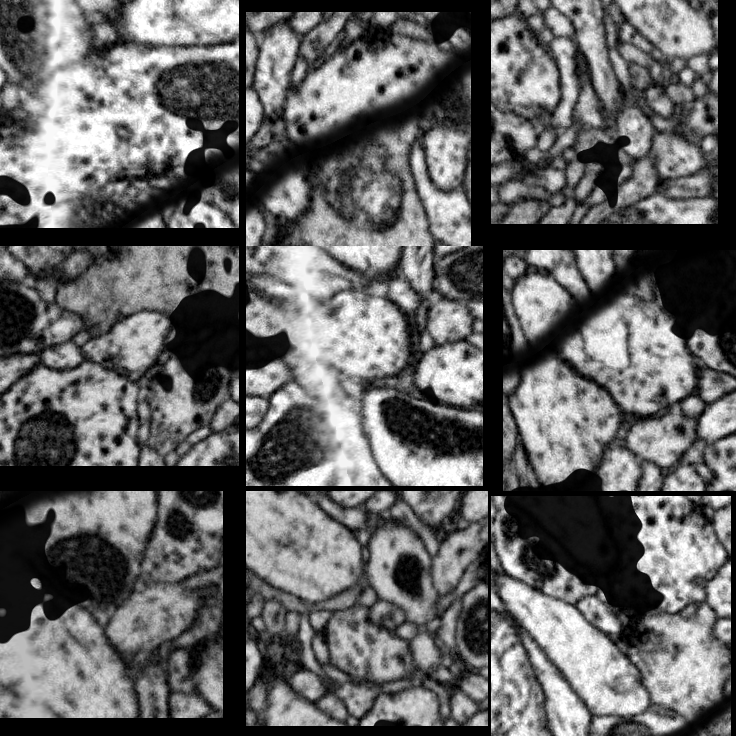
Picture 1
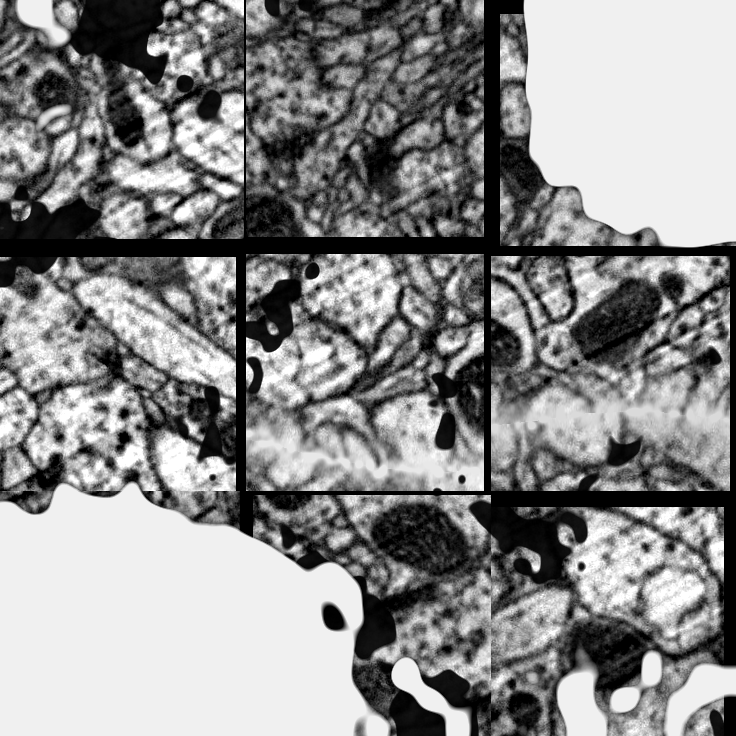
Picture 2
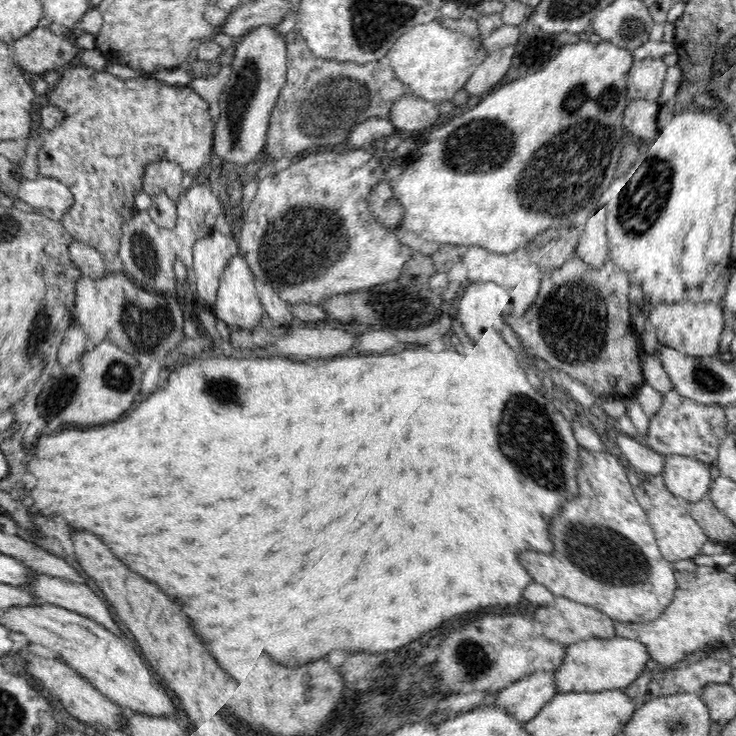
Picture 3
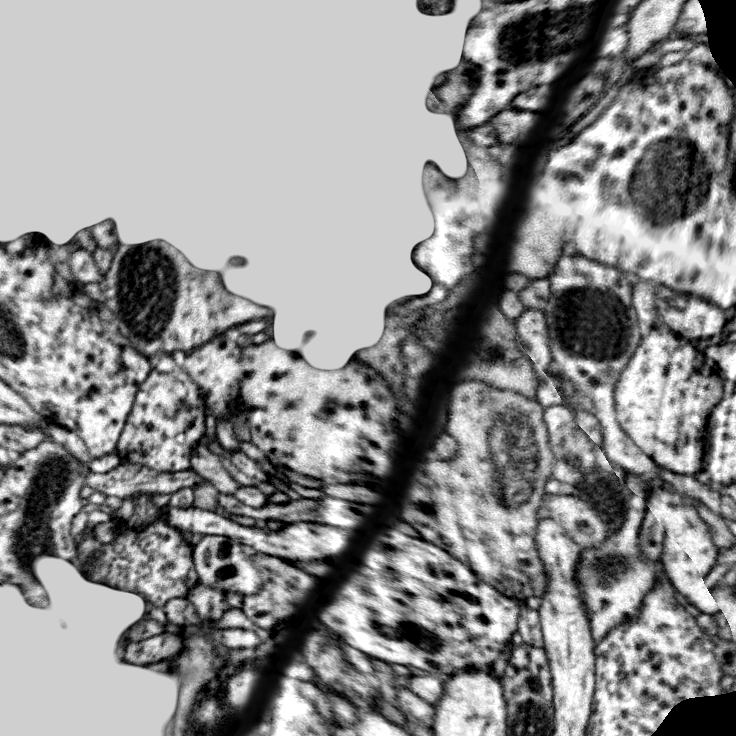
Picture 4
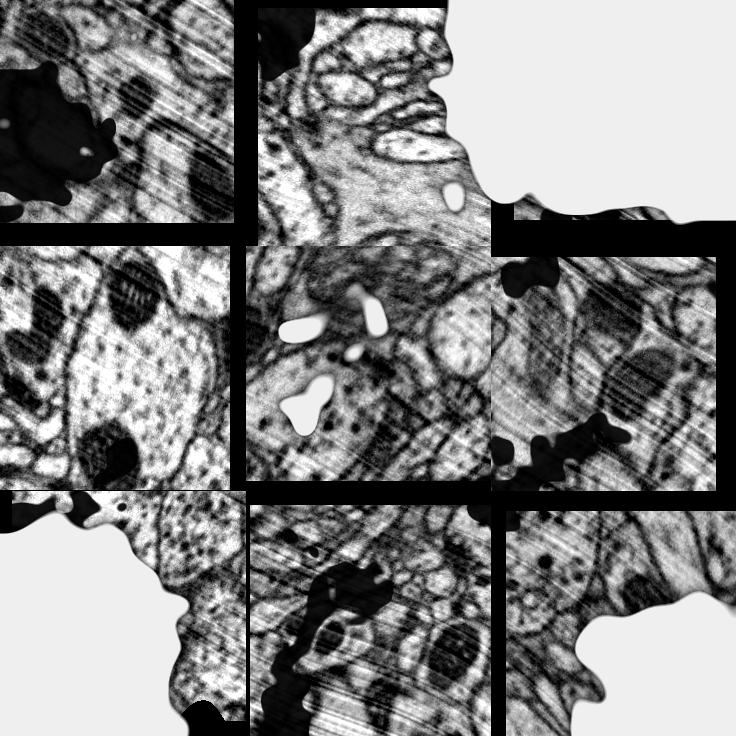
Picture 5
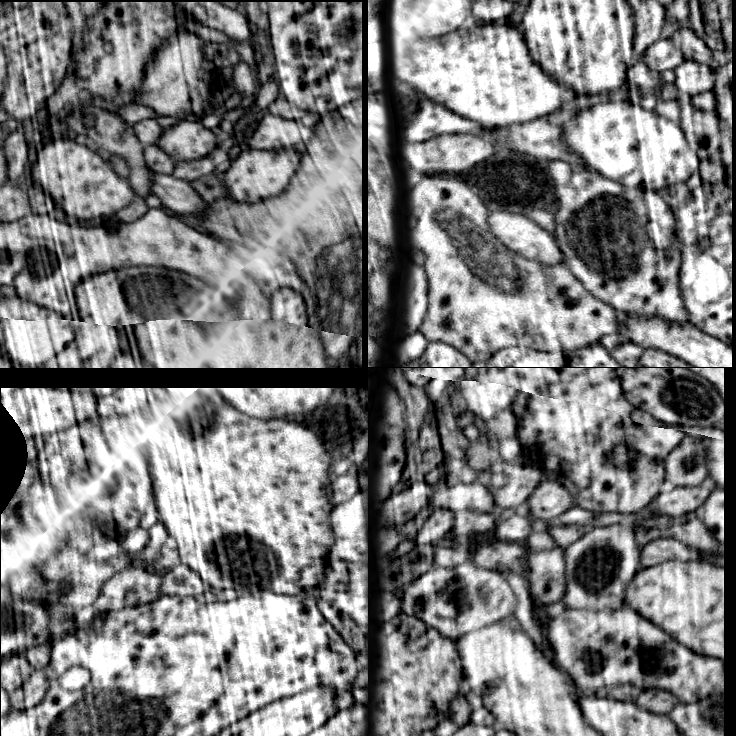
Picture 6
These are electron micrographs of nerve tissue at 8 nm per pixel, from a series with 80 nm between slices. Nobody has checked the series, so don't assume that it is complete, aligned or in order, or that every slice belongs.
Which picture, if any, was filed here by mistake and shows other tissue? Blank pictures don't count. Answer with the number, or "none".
3

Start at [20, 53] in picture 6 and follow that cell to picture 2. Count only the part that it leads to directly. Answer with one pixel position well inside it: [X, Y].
[550, 276]

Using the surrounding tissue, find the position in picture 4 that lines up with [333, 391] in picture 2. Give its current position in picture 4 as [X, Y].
[660, 461]

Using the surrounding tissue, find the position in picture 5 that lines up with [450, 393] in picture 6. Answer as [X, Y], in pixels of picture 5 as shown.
[425, 441]

